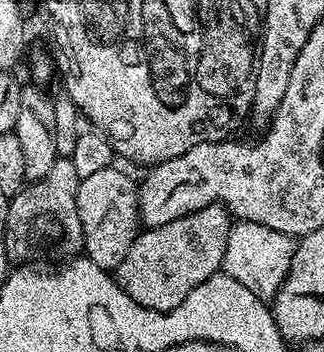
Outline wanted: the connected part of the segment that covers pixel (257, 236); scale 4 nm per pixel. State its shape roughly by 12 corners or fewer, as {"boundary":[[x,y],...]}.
{"boundary":[[264,224],[231,225],[222,270],[273,299],[296,242]]}

